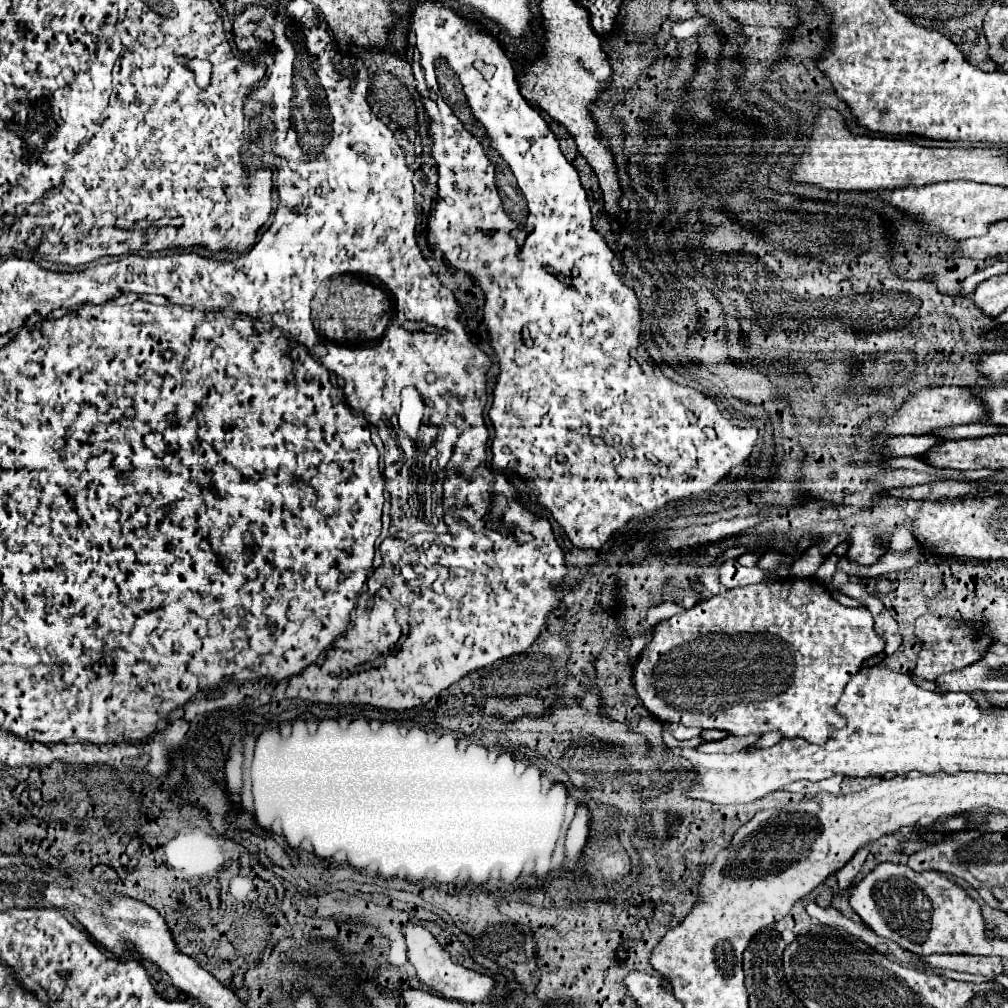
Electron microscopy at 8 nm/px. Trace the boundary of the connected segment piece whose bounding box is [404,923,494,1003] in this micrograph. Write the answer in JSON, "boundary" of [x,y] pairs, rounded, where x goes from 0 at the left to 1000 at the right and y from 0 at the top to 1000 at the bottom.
{"boundary":[[[405,916],[405,918],[401,918],[401,930],[403,930],[405,953],[409,955],[413,969],[423,979],[433,983],[437,989],[452,991],[452,993],[460,993],[460,995],[476,995],[476,993],[486,991],[488,981],[490,981],[490,971],[486,967],[466,963],[466,961],[446,953],[446,947],[437,939],[437,936],[429,930],[429,926],[423,920],[419,920],[415,916]]]}

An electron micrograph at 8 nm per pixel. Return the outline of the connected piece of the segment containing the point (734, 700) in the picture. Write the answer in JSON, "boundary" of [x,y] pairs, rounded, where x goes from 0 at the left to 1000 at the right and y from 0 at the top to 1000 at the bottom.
{"boundary":[[[778,574],[766,580],[740,580],[740,582],[730,582],[724,586],[718,586],[710,592],[704,592],[700,596],[694,596],[692,600],[688,600],[687,604],[679,604],[677,608],[655,616],[649,624],[647,624],[647,634],[645,638],[637,644],[633,658],[629,660],[629,684],[637,695],[637,699],[645,705],[647,711],[651,711],[657,717],[671,717],[671,719],[679,719],[679,721],[694,721],[694,723],[714,723],[720,725],[724,729],[756,729],[762,725],[774,725],[776,733],[800,733],[802,737],[810,737],[815,739],[821,735],[821,731],[837,721],[839,713],[833,711],[833,707],[829,707],[829,697],[833,695],[833,689],[837,686],[837,682],[841,680],[843,672],[849,670],[855,662],[855,658],[865,652],[875,648],[877,644],[877,636],[869,630],[867,626],[867,614],[865,608],[857,602],[853,604],[845,604],[845,602],[837,602],[833,600],[825,588],[808,574]]]}

